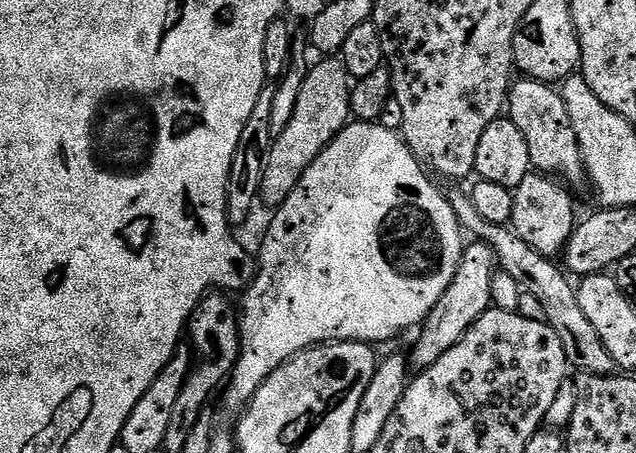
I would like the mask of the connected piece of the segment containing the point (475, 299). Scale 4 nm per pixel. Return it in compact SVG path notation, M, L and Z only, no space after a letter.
M473 241L462 250L459 269L455 269L455 277L451 277L451 285L447 285L447 293L439 297L439 305L431 309L423 326L420 328L421 336L413 347L411 363L418 372L426 371L447 349L459 345L471 325L479 321L481 314L491 307L491 277L495 270L493 248L488 247L484 241Z

